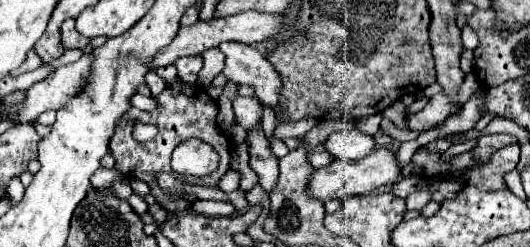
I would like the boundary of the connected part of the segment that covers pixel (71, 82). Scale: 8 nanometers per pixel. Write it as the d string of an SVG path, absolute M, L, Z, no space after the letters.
M85 52L77 62L57 68L45 80L33 84L27 92L27 100L19 112L17 122L31 122L45 110L59 110L63 100L67 100L67 92L75 92L75 88L83 84L83 76L87 76L89 66L91 54Z

